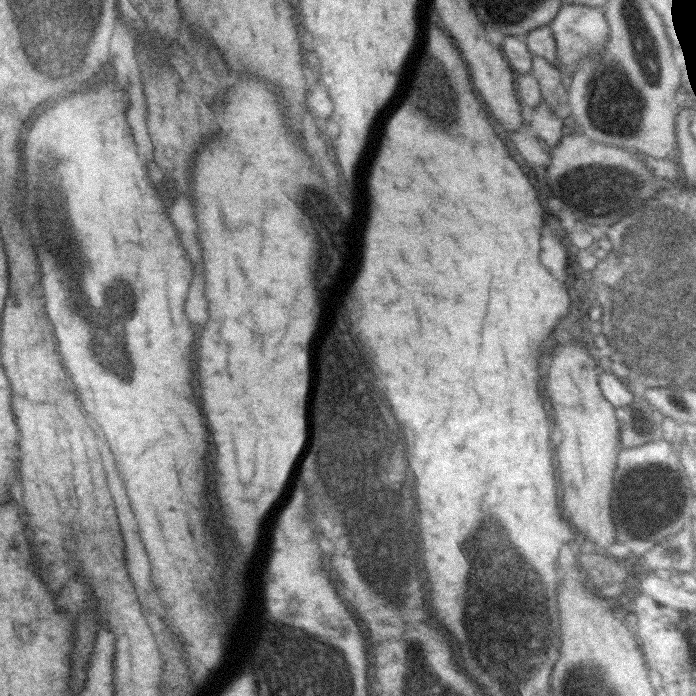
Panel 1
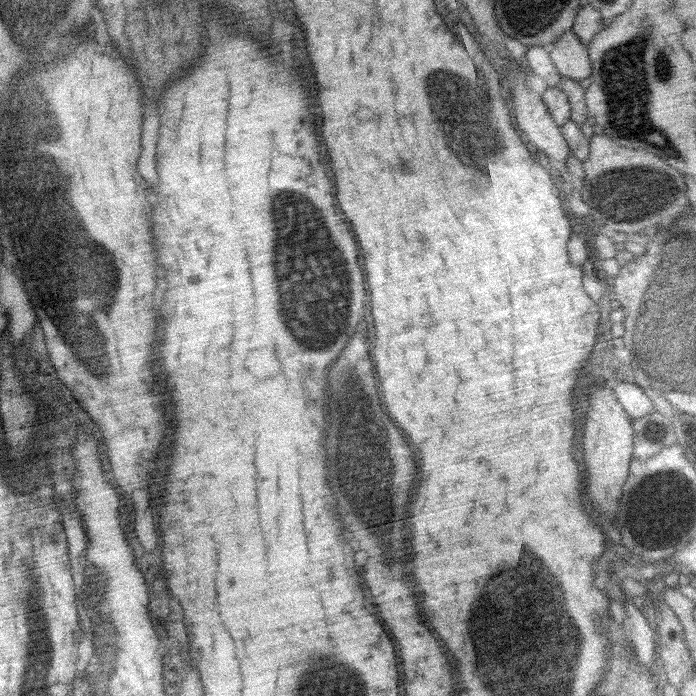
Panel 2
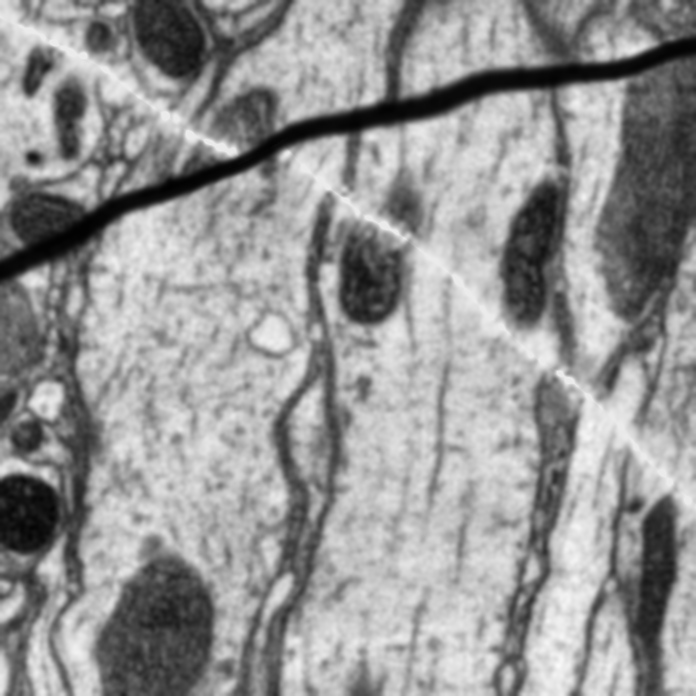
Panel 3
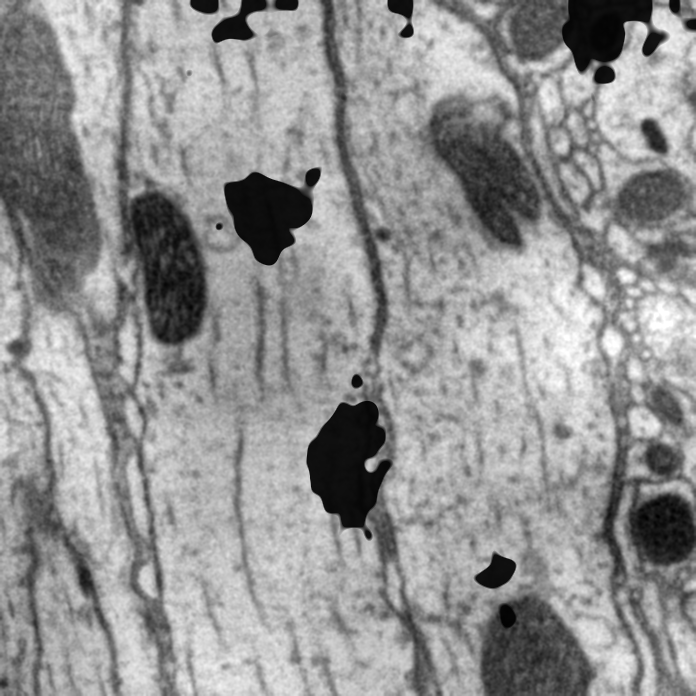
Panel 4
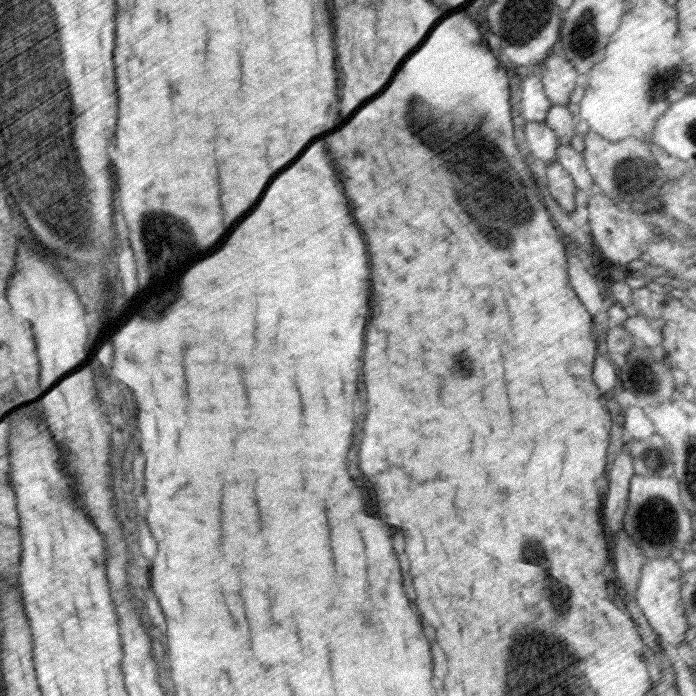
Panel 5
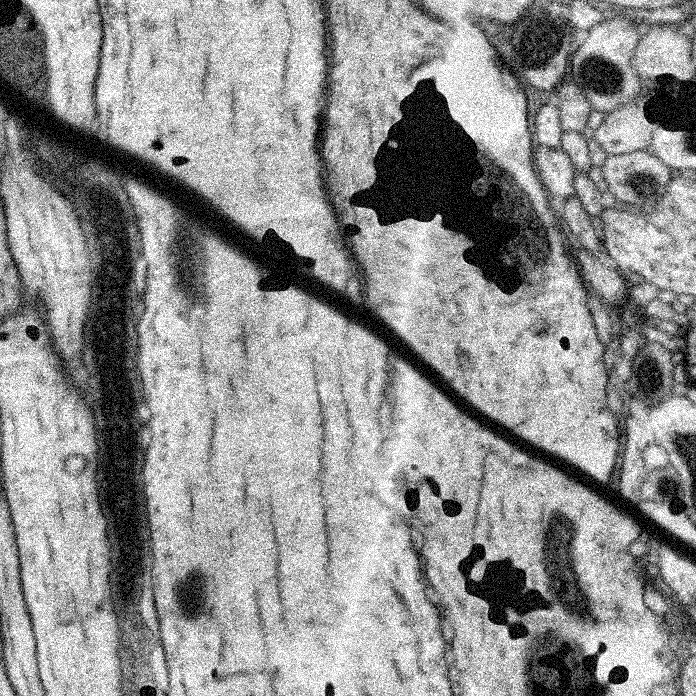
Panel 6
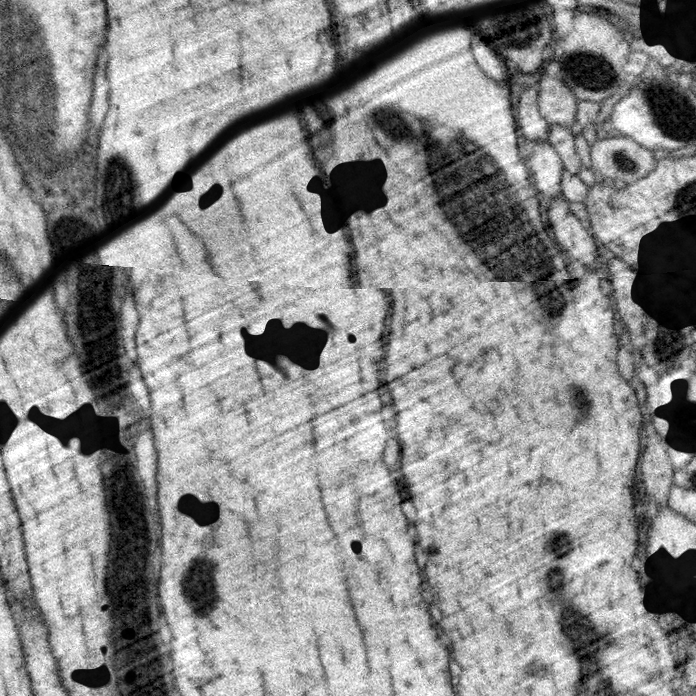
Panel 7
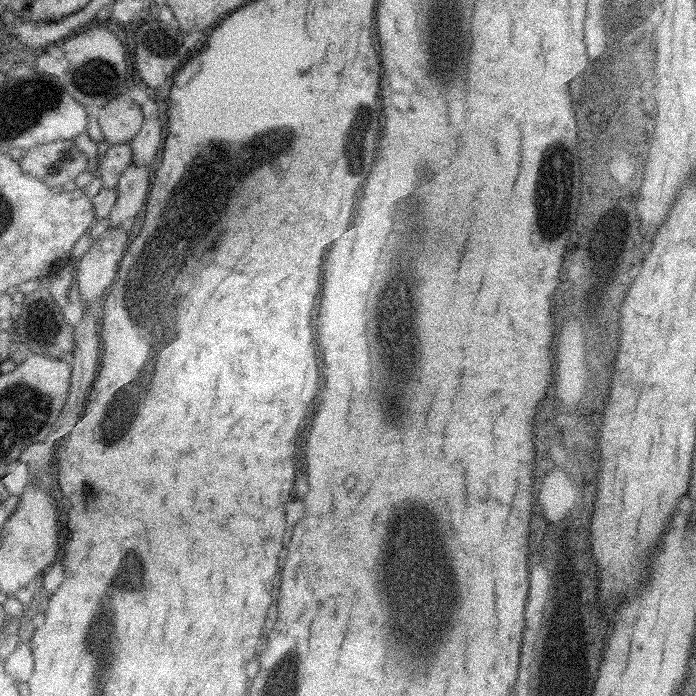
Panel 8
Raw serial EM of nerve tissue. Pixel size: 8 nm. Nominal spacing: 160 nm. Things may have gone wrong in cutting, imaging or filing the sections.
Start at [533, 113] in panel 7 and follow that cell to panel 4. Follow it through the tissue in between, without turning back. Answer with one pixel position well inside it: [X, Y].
[547, 93]

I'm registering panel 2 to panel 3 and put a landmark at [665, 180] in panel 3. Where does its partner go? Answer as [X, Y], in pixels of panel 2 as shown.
[33, 203]

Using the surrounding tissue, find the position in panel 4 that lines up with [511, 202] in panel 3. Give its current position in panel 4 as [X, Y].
[186, 214]

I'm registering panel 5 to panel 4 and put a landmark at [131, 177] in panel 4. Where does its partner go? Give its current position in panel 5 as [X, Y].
[133, 186]

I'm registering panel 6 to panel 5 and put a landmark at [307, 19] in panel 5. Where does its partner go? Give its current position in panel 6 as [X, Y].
[299, 39]

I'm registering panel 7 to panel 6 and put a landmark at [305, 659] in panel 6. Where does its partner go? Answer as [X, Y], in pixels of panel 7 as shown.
[313, 656]

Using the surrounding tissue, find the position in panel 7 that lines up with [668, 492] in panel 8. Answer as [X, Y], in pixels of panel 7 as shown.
[24, 471]

